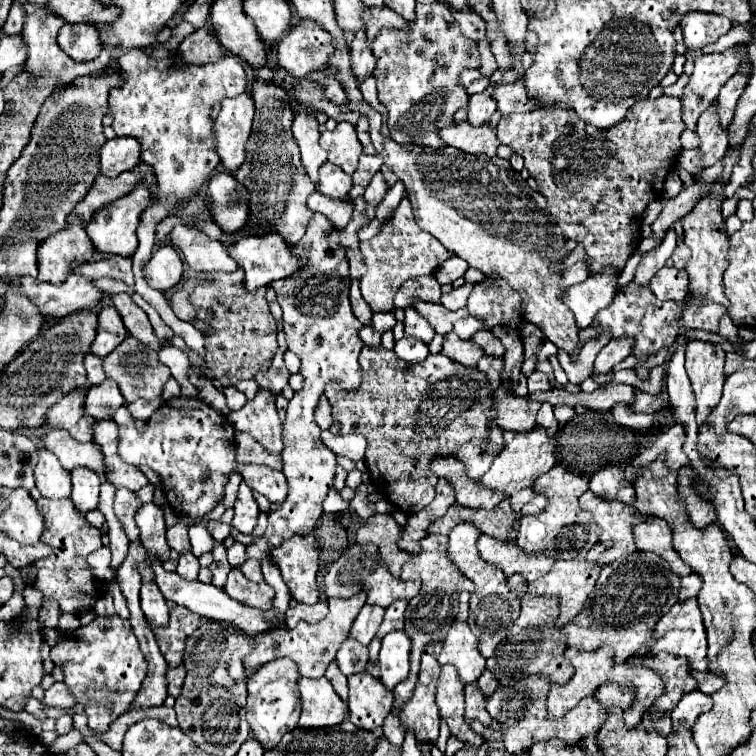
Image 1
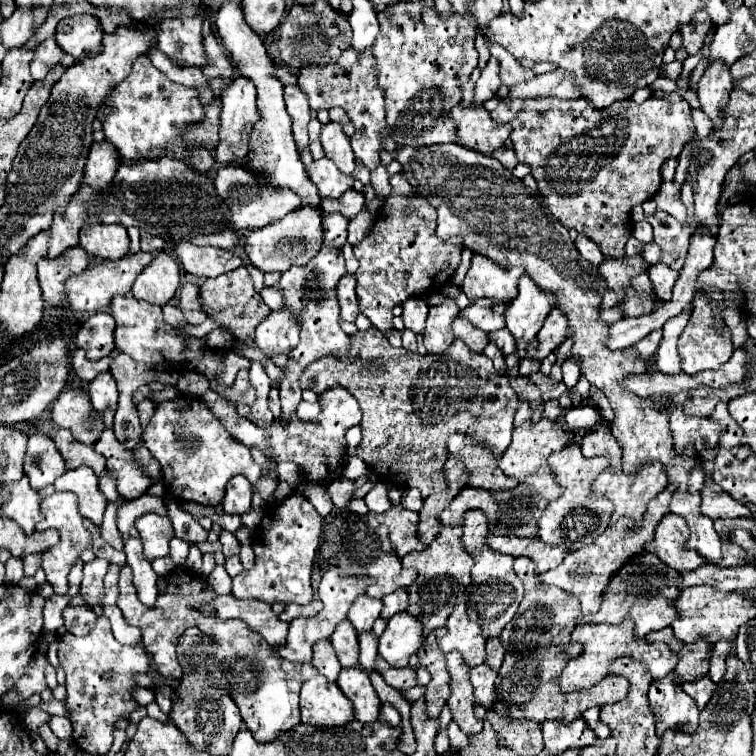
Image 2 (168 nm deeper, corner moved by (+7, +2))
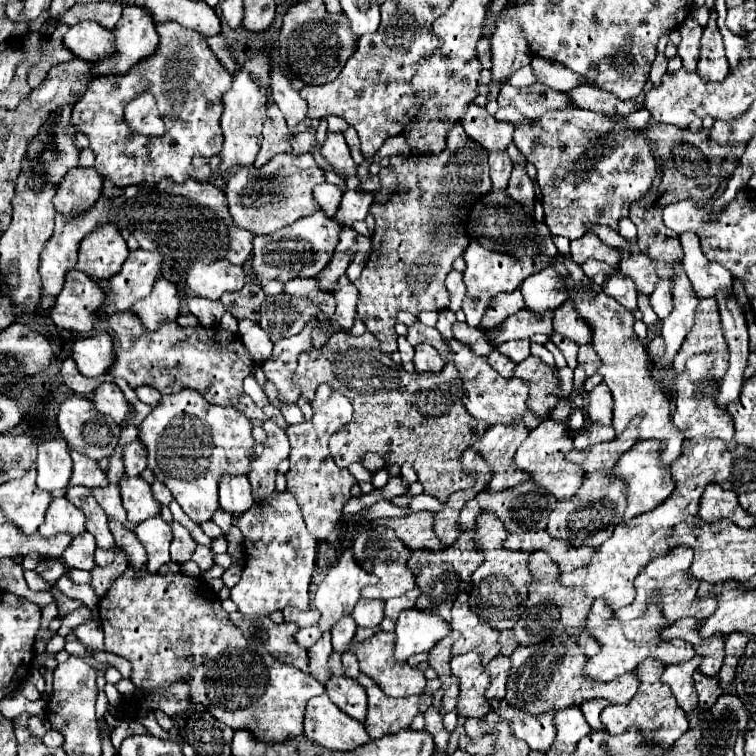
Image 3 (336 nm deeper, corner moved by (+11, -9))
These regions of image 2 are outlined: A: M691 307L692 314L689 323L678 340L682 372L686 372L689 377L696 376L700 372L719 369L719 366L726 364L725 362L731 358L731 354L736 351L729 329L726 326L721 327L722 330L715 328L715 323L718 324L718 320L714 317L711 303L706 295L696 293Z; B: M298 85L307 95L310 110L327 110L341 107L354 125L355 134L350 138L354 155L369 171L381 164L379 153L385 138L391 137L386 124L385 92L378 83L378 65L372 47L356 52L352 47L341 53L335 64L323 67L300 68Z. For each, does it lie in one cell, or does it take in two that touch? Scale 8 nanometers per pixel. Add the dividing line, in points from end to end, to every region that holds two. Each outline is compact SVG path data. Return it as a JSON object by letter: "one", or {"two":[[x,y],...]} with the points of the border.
{"A":"one","B":"one"}

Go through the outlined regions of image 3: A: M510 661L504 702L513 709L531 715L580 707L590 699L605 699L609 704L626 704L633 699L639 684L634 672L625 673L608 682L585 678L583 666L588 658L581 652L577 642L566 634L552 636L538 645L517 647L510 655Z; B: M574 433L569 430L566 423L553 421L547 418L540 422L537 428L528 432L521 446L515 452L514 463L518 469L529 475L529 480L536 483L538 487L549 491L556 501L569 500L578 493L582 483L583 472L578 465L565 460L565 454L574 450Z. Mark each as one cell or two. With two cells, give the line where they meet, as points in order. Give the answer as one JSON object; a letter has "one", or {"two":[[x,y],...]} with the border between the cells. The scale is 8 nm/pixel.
{"A":"one","B":"one"}

